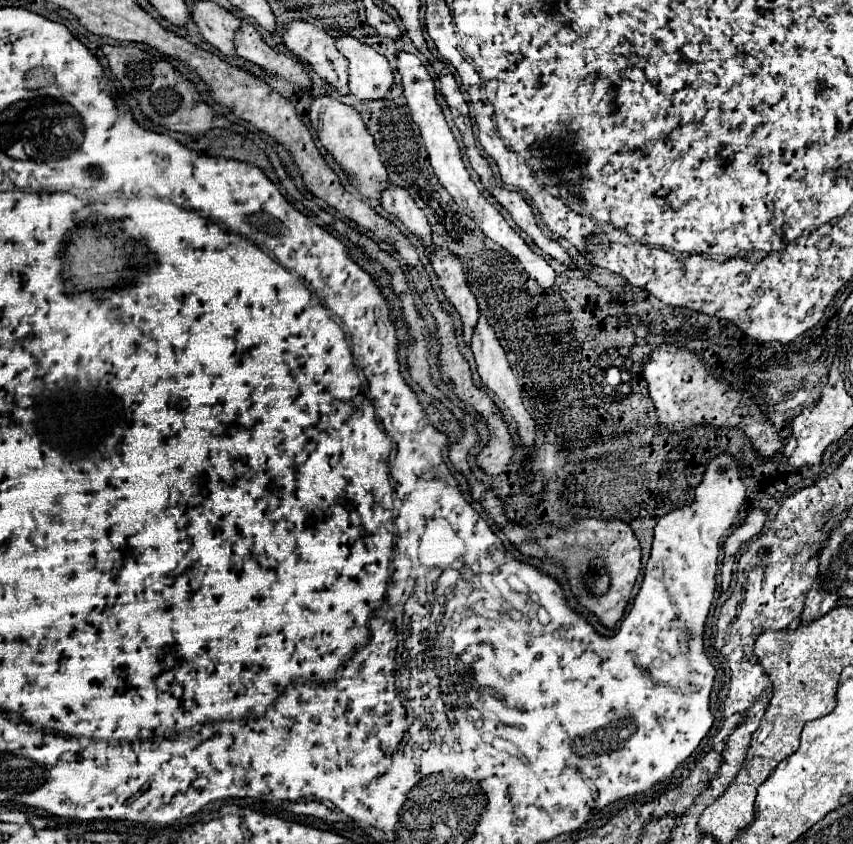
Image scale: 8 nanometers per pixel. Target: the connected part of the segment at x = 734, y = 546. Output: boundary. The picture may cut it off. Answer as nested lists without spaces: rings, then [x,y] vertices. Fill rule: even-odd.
[[[752,509],[746,517],[746,521],[734,529],[732,535],[728,535],[728,539],[724,541],[724,561],[722,561],[722,589],[728,587],[730,583],[730,573],[732,573],[732,563],[736,559],[738,549],[750,541],[752,537],[756,537],[762,527],[766,523],[766,511],[764,509]]]

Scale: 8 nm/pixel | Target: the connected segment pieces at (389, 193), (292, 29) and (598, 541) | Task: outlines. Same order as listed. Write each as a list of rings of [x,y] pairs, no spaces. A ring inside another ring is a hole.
[[[388,181],[388,187],[380,195],[380,205],[388,213],[394,213],[412,233],[416,233],[422,239],[426,253],[430,253],[430,247],[432,247],[430,225],[426,221],[426,215],[418,209],[418,205],[414,203],[414,199],[410,197],[410,193],[404,187]]]
[[[288,21],[282,27],[284,45],[302,63],[308,63],[326,83],[334,85],[342,93],[348,93],[348,73],[344,55],[334,45],[334,39],[308,21]]]
[[[586,517],[586,519],[578,519],[572,521],[566,529],[556,529],[554,525],[542,523],[542,525],[514,525],[512,529],[508,529],[508,539],[524,553],[524,555],[534,555],[534,557],[556,557],[560,559],[560,563],[566,567],[566,575],[568,581],[574,589],[574,595],[578,597],[580,605],[584,605],[588,611],[592,611],[602,625],[606,625],[608,629],[614,629],[618,619],[624,615],[626,605],[630,601],[630,593],[632,587],[636,583],[636,577],[640,573],[640,545],[638,539],[632,531],[632,527],[628,523],[624,523],[622,519],[598,519],[598,517]]]

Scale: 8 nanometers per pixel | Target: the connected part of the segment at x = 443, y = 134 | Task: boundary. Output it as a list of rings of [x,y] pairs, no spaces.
[[[398,51],[396,53],[396,61],[398,61],[398,73],[400,73],[400,79],[402,79],[402,87],[404,87],[404,97],[408,101],[408,109],[412,113],[412,119],[414,123],[420,127],[420,137],[424,141],[424,147],[428,151],[428,159],[430,159],[430,165],[438,177],[438,181],[442,183],[442,187],[452,195],[452,199],[456,201],[458,207],[462,207],[466,211],[466,215],[482,229],[482,233],[486,237],[490,237],[494,243],[498,243],[500,247],[509,252],[515,259],[518,259],[526,273],[536,279],[542,287],[550,287],[554,283],[554,269],[548,265],[548,261],[534,253],[530,245],[526,245],[526,241],[508,225],[508,221],[502,217],[502,213],[492,205],[488,203],[488,199],[480,193],[480,189],[474,185],[464,161],[462,161],[462,153],[460,153],[460,147],[444,119],[444,113],[442,113],[442,107],[438,105],[436,101],[436,89],[434,89],[434,81],[428,73],[428,69],[424,67],[424,63],[412,55],[412,53],[406,53],[406,51]]]

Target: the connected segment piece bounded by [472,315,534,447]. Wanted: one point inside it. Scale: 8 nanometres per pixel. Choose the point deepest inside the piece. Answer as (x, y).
(495, 372)

